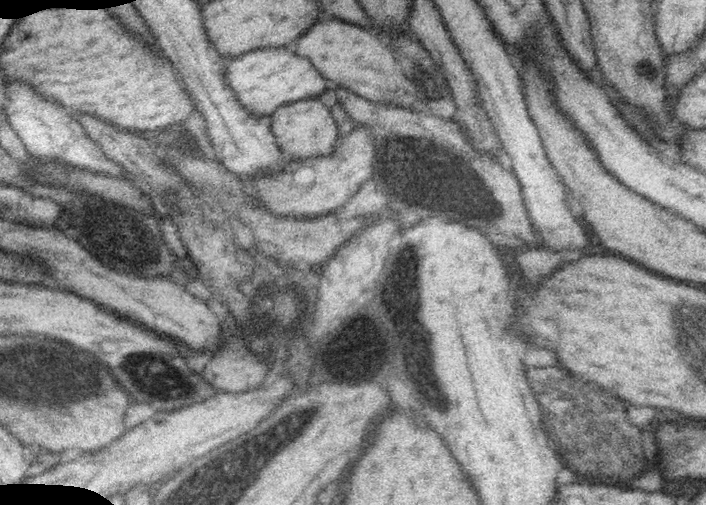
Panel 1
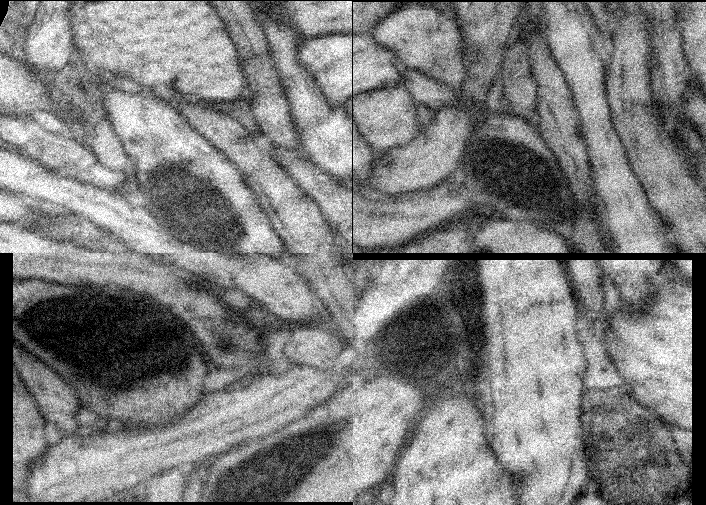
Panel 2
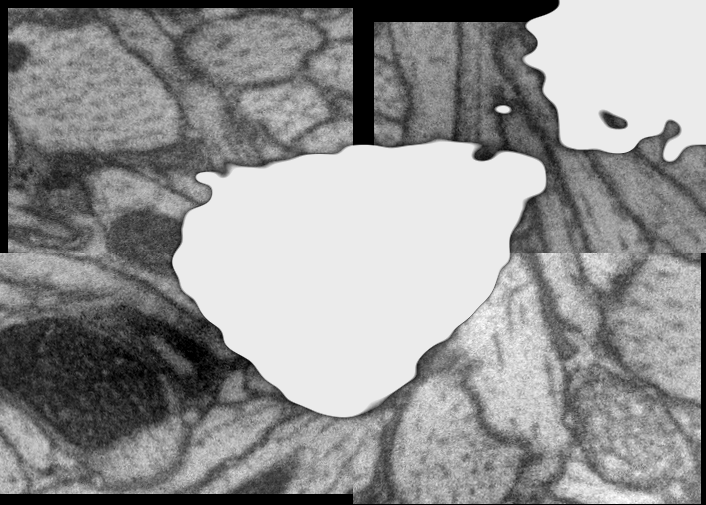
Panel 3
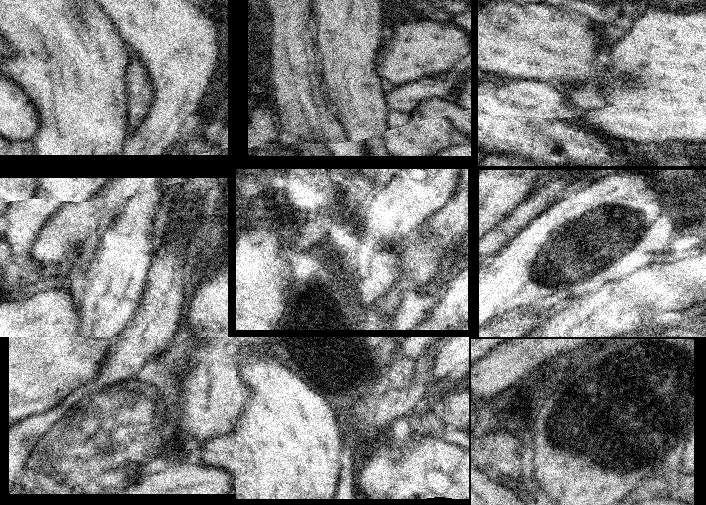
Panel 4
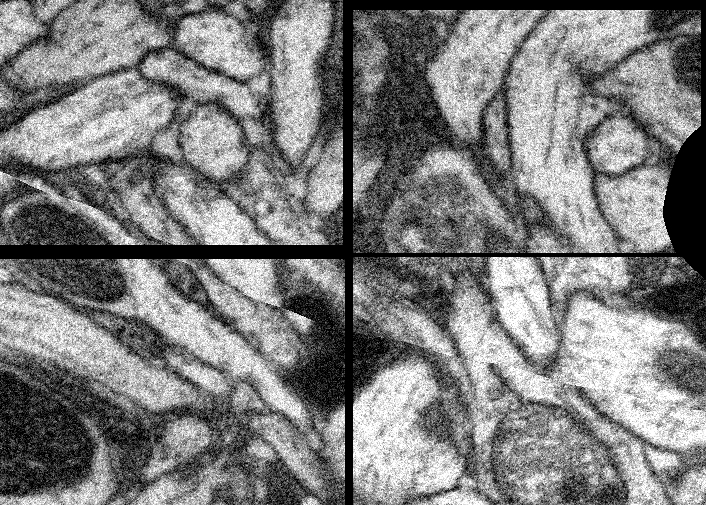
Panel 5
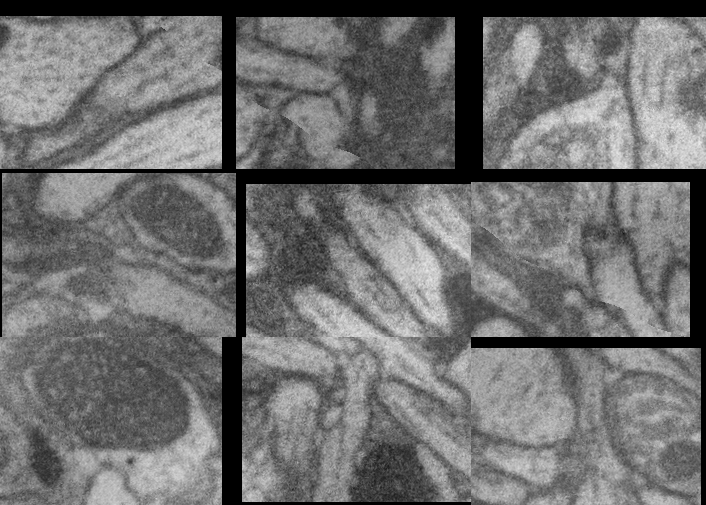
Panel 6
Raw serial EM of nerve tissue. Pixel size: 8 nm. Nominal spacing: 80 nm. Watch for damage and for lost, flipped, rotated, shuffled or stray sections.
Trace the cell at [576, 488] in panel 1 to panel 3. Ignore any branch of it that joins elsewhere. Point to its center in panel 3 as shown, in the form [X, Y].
[582, 485]

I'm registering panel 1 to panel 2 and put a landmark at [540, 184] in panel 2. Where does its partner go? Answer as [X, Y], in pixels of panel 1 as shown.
[457, 186]

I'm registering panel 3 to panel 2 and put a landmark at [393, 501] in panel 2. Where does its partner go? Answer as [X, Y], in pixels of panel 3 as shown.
[388, 497]

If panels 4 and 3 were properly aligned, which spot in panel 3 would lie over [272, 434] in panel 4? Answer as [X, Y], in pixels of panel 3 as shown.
[458, 419]

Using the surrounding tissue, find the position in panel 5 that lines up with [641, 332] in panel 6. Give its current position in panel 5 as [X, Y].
[521, 353]

